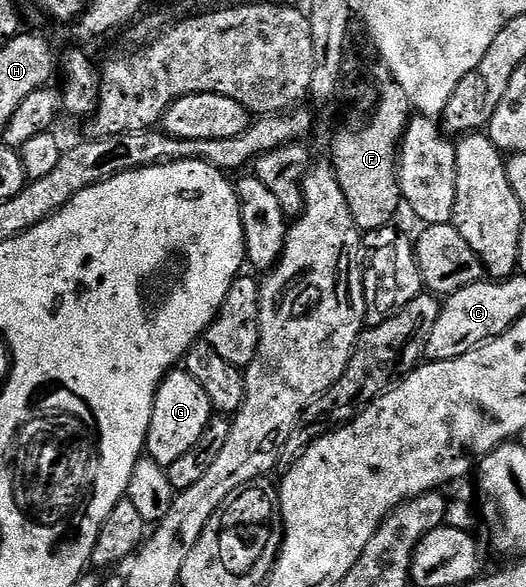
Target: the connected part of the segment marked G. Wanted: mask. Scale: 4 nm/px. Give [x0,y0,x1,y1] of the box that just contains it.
[146,368,214,467]

